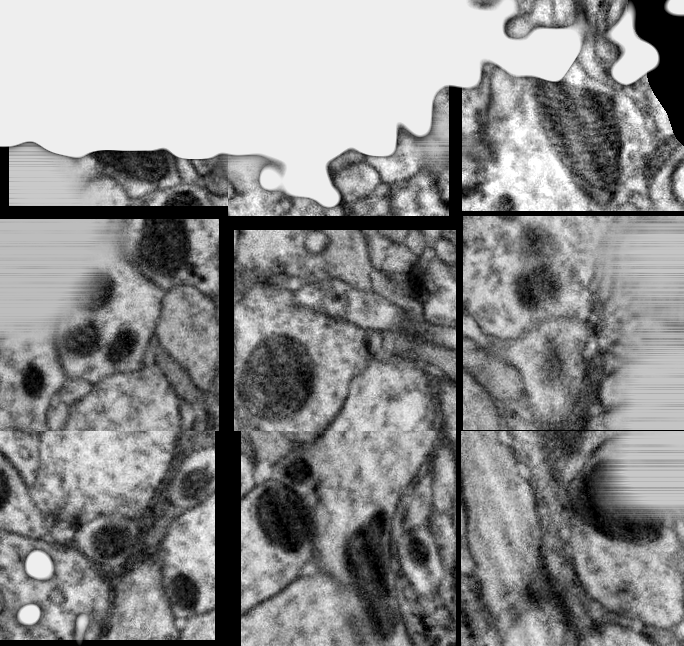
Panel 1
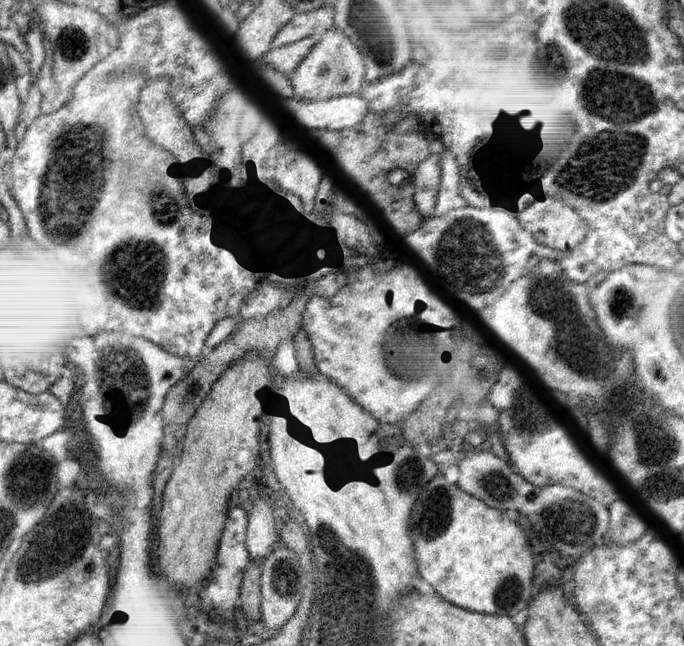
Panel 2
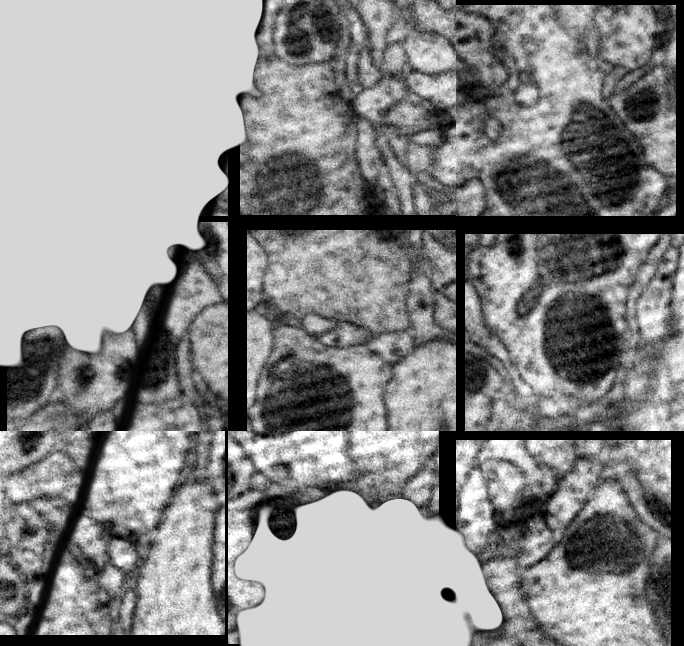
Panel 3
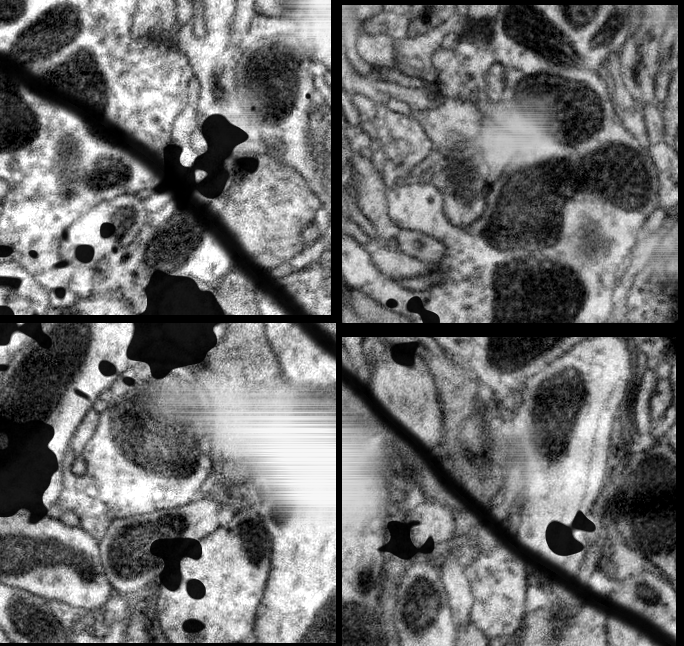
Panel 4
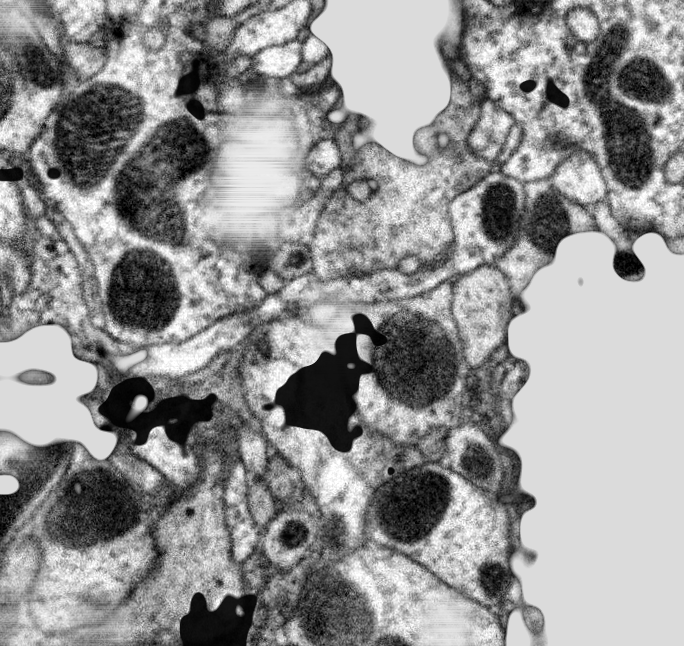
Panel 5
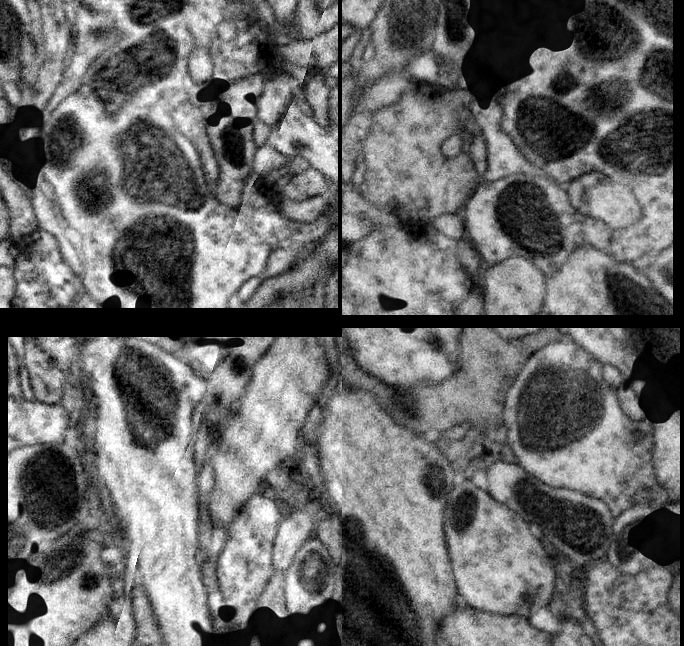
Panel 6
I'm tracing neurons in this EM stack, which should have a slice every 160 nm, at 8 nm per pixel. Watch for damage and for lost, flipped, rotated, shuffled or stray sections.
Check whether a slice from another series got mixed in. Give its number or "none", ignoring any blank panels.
none

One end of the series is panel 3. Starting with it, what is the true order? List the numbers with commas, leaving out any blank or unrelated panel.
3, 5, 1, 2, 6, 4

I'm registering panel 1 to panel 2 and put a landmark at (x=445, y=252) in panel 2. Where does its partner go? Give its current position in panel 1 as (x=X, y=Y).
(x=176, y=240)

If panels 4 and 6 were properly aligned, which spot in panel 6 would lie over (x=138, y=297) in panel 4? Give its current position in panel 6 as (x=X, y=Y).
(x=576, y=273)

